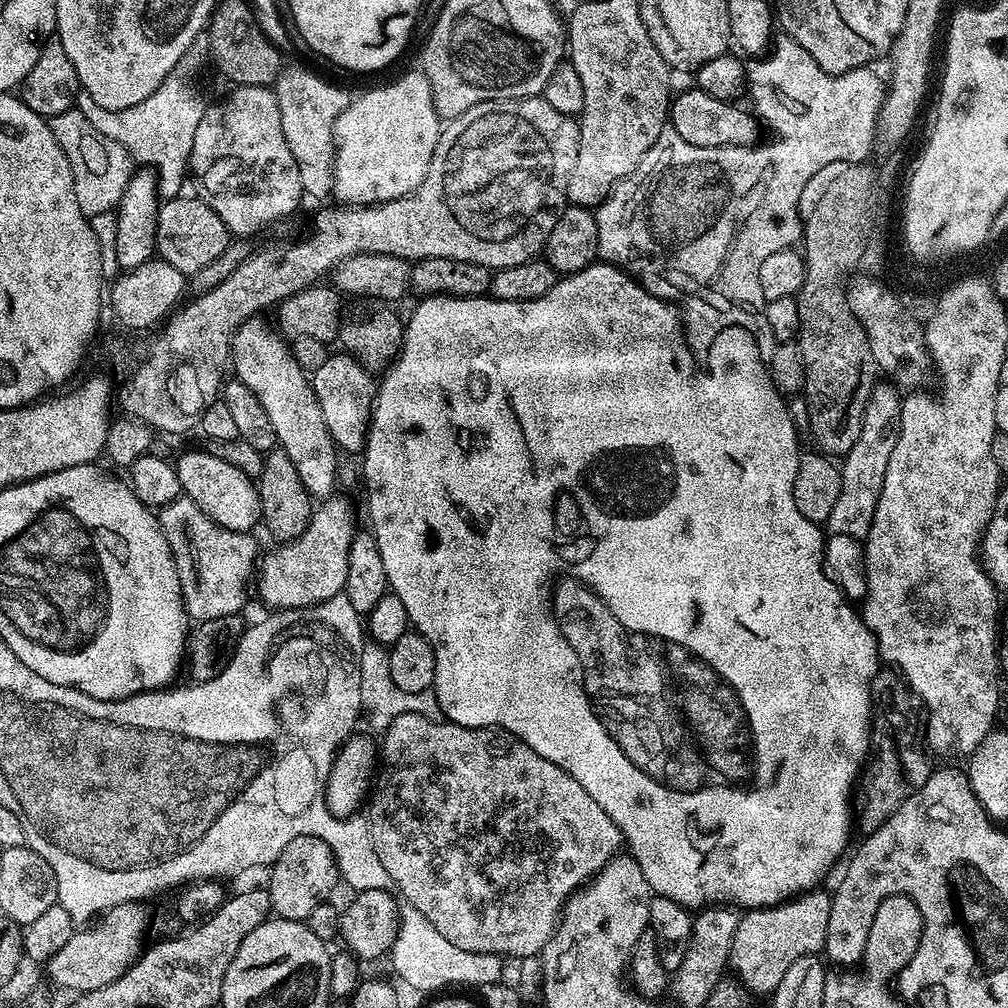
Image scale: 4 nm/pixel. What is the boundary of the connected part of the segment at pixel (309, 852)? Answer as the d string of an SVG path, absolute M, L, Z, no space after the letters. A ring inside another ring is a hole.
M313 836L294 838L294 842L290 842L290 846L286 846L286 850L282 850L282 854L278 854L276 861L270 865L270 872L272 872L272 877L268 880L266 891L271 911L282 919L298 921L307 921L314 906L325 903L331 897L328 895L335 890L336 884L338 885L340 880L340 871L336 868L336 859L330 846Z

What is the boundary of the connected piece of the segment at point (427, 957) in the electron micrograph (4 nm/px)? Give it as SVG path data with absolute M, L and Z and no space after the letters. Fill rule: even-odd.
M407 906L400 910L400 929L398 938L394 942L390 953L392 968L396 976L408 988L416 992L434 992L440 994L445 990L456 990L461 984L464 988L482 990L488 984L501 983L505 961L498 956L482 954L481 952L467 952L458 950L458 946L446 942L418 910ZM444 988L444 989L443 989Z

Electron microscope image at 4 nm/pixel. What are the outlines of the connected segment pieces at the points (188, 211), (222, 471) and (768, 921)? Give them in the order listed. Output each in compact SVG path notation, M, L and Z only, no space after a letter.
M187 194L165 199L158 214L155 255L165 260L185 278L195 277L206 266L213 264L228 249L230 233L228 227L210 210L203 198L191 200Z
M207 450L184 452L175 457L174 463L181 493L190 497L206 518L235 532L251 533L252 527L261 523L259 487L238 466L230 466L230 462L211 456Z
M824 890L801 892L800 895L776 904L772 908L753 908L745 911L732 939L731 967L749 992L767 997L782 982L786 970L803 956L817 955L828 937L832 897Z

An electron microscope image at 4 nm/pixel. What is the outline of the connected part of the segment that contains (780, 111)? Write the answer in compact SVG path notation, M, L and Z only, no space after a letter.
M783 34L777 35L770 51L747 65L746 96L752 99L750 108L756 119L780 140L750 148L703 148L690 146L690 142L679 138L654 142L642 162L595 209L599 259L624 269L658 299L677 305L693 350L711 349L714 338L722 330L742 326L754 334L761 357L771 358L778 341L774 330L770 330L770 322L766 322L766 301L762 282L758 282L758 270L762 270L762 262L770 254L793 247L801 239L800 199L806 182L822 166L830 166L830 162L845 160L859 164L869 159L876 113L886 91L885 81L882 76L880 80L874 69L865 66L831 76L798 42Z

